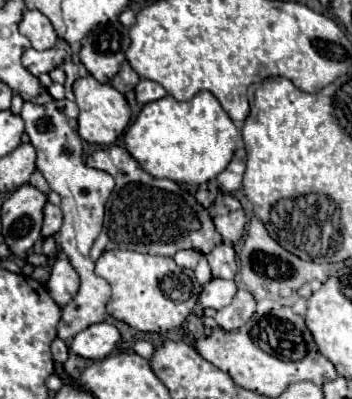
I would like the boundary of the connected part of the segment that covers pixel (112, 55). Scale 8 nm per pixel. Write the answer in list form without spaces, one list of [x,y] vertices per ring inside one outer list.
[[[107,22],[85,38],[79,58],[91,76],[95,76],[101,84],[109,84],[119,72],[129,44],[129,30],[121,22]]]

